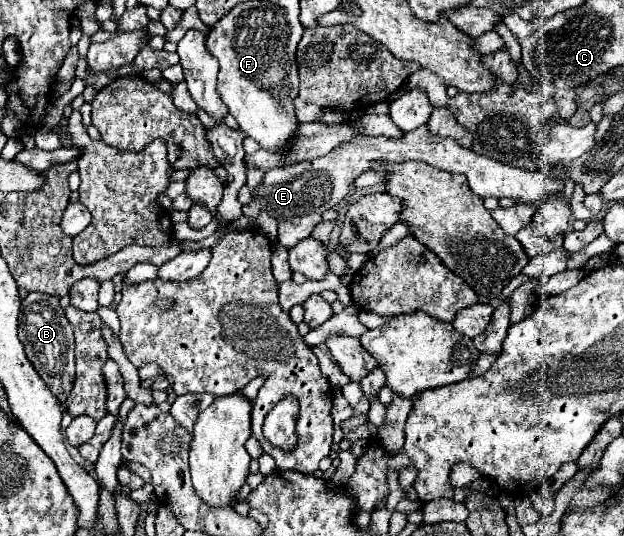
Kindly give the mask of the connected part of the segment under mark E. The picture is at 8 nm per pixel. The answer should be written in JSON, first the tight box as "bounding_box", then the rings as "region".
{"bounding_box":[243,126,563,248],"region":[[[427,126],[411,130],[401,138],[387,136],[357,136],[349,142],[339,144],[329,154],[315,158],[313,162],[299,162],[293,166],[281,166],[265,172],[261,184],[251,192],[251,202],[243,206],[243,214],[257,218],[259,212],[267,212],[279,222],[279,244],[283,248],[293,248],[293,244],[311,236],[313,228],[323,220],[323,212],[335,208],[351,190],[355,178],[373,168],[373,162],[399,164],[407,160],[419,160],[429,166],[435,166],[445,172],[465,174],[469,188],[481,198],[515,198],[519,202],[539,202],[547,194],[557,194],[563,188],[563,182],[557,178],[545,178],[541,172],[529,172],[523,168],[513,168],[493,160],[489,156],[475,154],[459,146],[449,138],[441,138],[429,132]]]}

